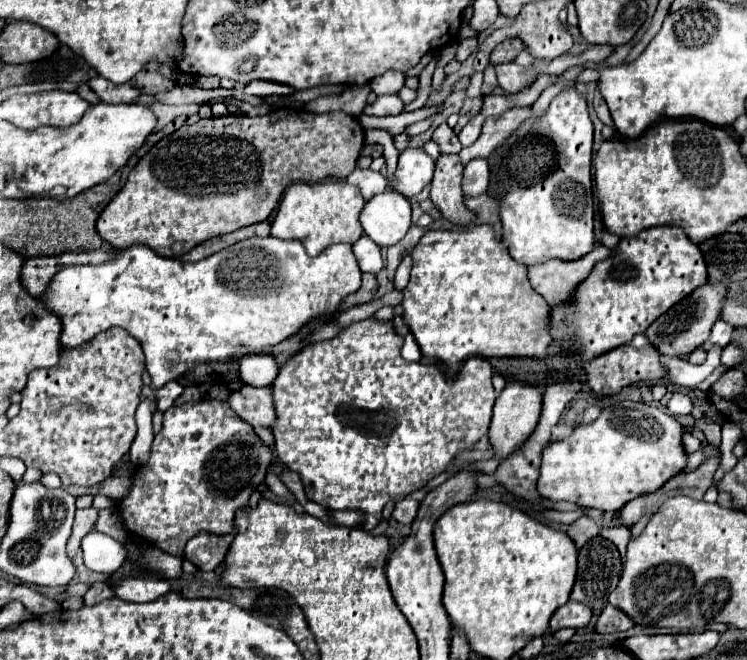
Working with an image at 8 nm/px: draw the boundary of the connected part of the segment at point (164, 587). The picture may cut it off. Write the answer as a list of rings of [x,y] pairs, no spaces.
[[[133,576],[123,578],[123,581],[115,587],[115,595],[123,601],[137,601],[137,603],[147,603],[155,601],[161,595],[169,591],[169,583],[165,579],[154,577]]]

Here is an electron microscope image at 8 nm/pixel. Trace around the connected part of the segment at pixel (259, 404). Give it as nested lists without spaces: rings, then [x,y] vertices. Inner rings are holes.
[[[243,385],[241,389],[233,391],[227,401],[233,407],[233,411],[253,427],[261,425],[271,429],[277,421],[271,387]]]

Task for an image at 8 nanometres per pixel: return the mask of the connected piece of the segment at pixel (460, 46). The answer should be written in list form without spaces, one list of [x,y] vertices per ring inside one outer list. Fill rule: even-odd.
[[[471,37],[463,39],[457,44],[455,59],[464,62],[477,49],[477,38]]]

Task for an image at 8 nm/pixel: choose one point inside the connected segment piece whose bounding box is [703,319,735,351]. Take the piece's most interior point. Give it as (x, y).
(722, 331)

